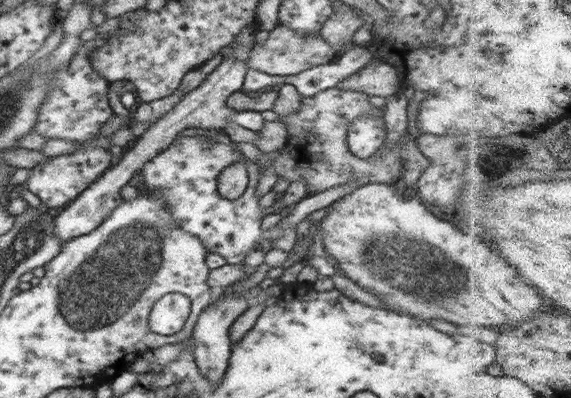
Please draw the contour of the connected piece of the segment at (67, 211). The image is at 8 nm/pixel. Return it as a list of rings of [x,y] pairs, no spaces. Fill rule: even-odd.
[[[234,56],[223,58],[212,73],[201,81],[195,89],[189,91],[169,112],[153,123],[149,128],[138,137],[137,143],[131,150],[122,154],[115,160],[113,165],[106,170],[95,182],[92,182],[75,200],[57,210],[55,217],[55,230],[53,235],[59,237],[61,241],[71,241],[91,233],[95,228],[106,221],[112,210],[121,202],[120,190],[128,184],[145,163],[162,153],[175,140],[183,128],[201,127],[204,129],[218,129],[225,127],[225,120],[233,120],[238,125],[252,130],[261,131],[266,120],[261,113],[256,110],[233,110],[226,105],[226,98],[241,89],[245,73],[246,63],[236,60]]]

